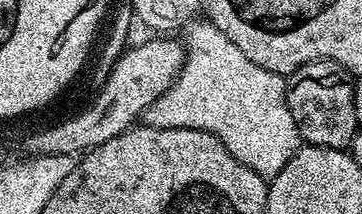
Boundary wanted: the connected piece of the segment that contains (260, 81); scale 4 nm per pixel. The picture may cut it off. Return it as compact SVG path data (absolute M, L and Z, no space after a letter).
M208 20L194 21L184 34L185 62L181 73L171 88L146 108L144 125L211 132L239 164L247 164L251 172L272 180L303 145L299 128L295 128L295 119L287 108L286 79L259 68L255 60L247 60Z

